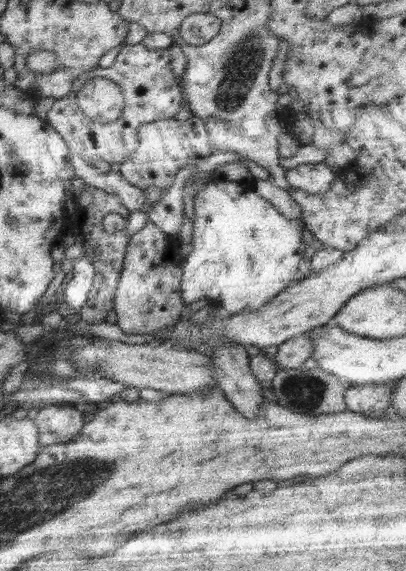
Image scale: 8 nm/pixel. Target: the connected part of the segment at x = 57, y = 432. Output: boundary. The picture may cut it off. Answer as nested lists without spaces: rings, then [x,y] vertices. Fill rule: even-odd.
[[[41,405],[41,411],[34,419],[41,448],[60,442],[70,442],[83,430],[84,420],[83,415],[72,407]]]

